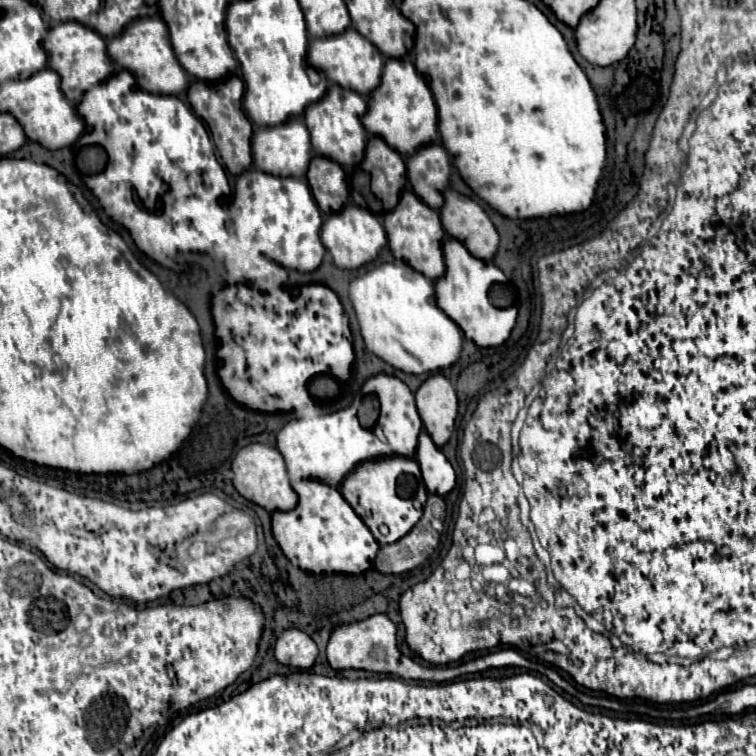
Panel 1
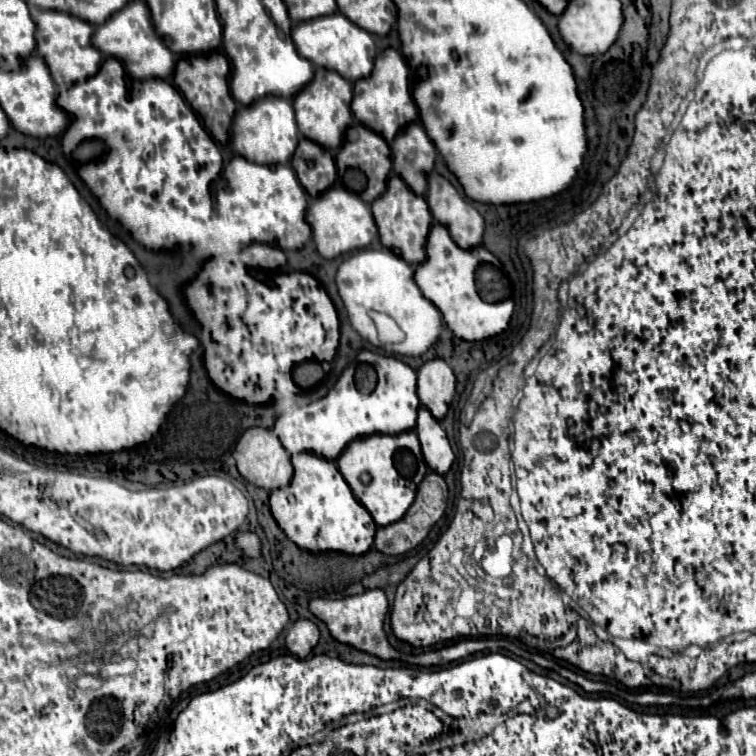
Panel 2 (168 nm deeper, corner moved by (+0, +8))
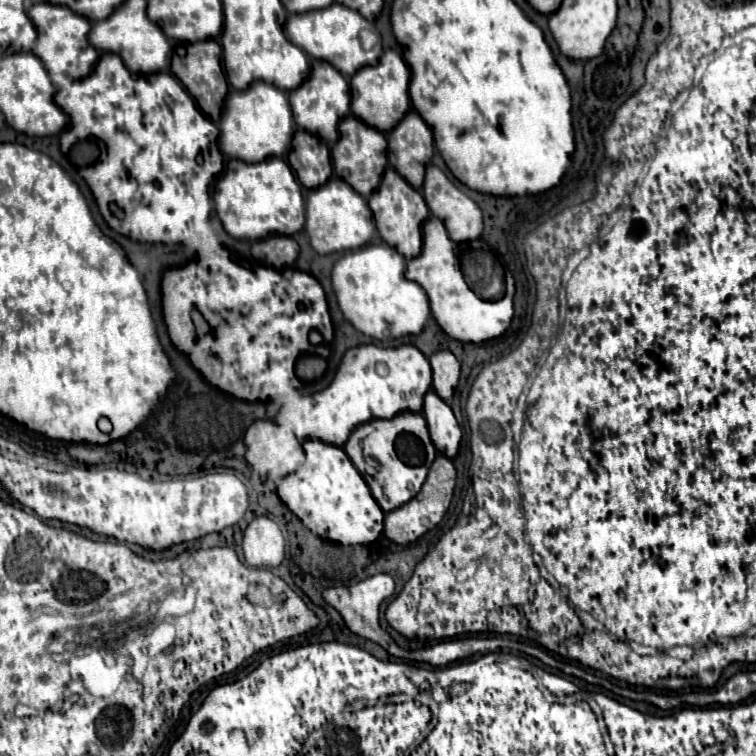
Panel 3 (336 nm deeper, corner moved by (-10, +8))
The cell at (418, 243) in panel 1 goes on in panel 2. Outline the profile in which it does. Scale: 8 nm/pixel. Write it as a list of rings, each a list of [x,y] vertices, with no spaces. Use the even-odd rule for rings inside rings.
[[[390,174],[386,192],[372,202],[372,214],[380,232],[380,240],[386,248],[396,252],[400,258],[404,258],[410,264],[422,264],[426,260],[426,238],[432,228],[432,212],[426,204],[426,200],[404,184],[404,180],[398,174]]]

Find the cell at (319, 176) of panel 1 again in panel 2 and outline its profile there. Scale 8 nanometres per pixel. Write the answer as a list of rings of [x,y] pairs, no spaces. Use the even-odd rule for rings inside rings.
[[[306,138],[300,140],[292,156],[292,168],[310,198],[318,198],[326,188],[332,188],[338,176],[334,156],[320,144]]]

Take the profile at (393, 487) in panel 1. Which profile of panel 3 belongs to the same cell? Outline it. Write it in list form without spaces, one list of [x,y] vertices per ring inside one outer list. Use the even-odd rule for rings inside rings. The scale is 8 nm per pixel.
[[[400,412],[390,420],[370,420],[356,426],[344,444],[344,452],[360,470],[372,490],[372,496],[384,512],[400,508],[418,494],[426,480],[428,468],[438,454],[420,412]]]

